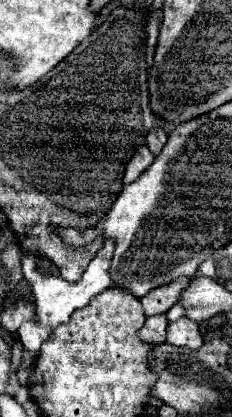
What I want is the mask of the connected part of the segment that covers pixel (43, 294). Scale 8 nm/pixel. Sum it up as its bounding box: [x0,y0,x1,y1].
[18,242,112,354]

